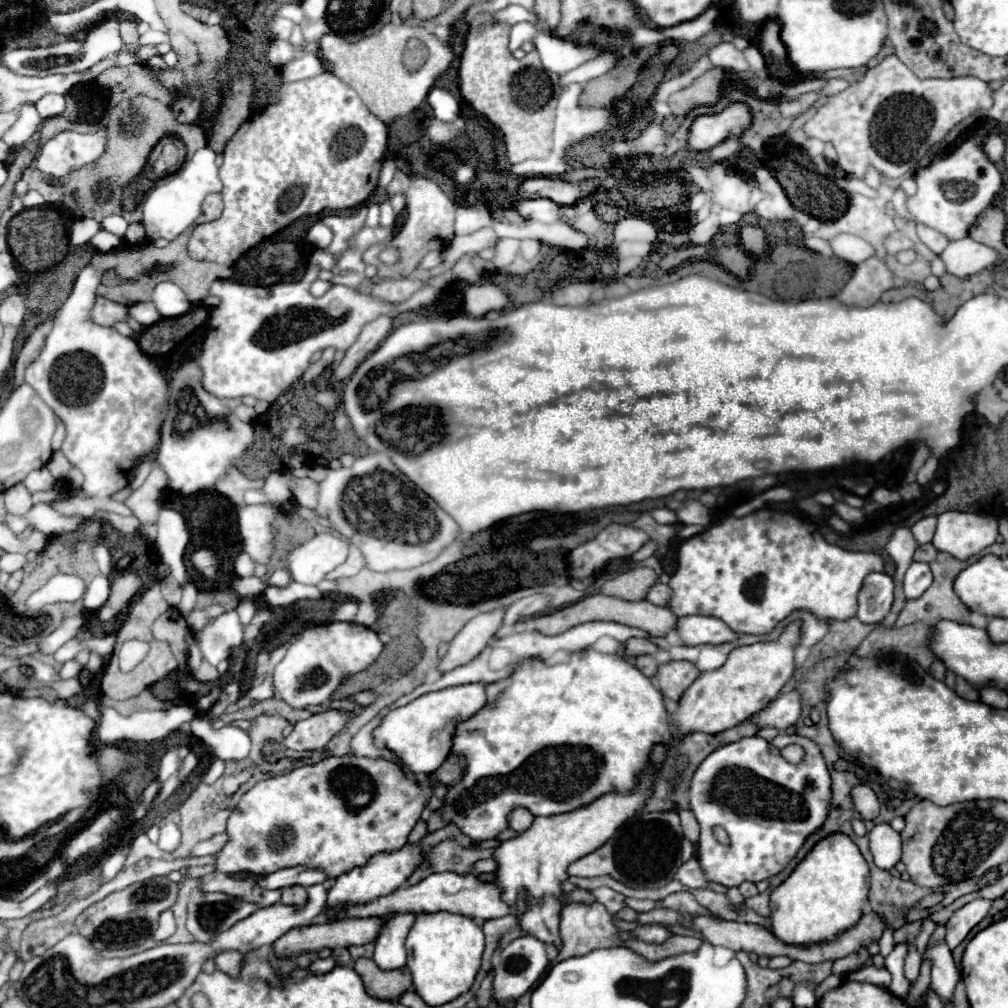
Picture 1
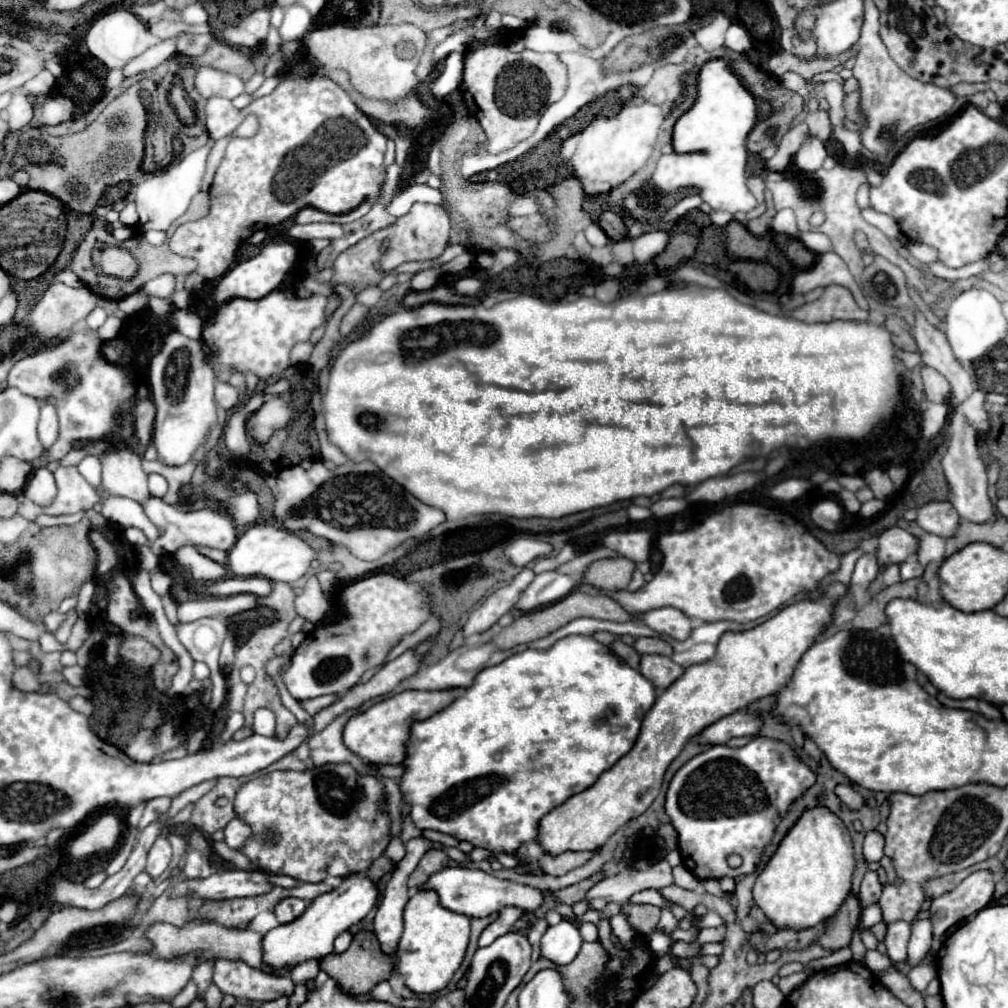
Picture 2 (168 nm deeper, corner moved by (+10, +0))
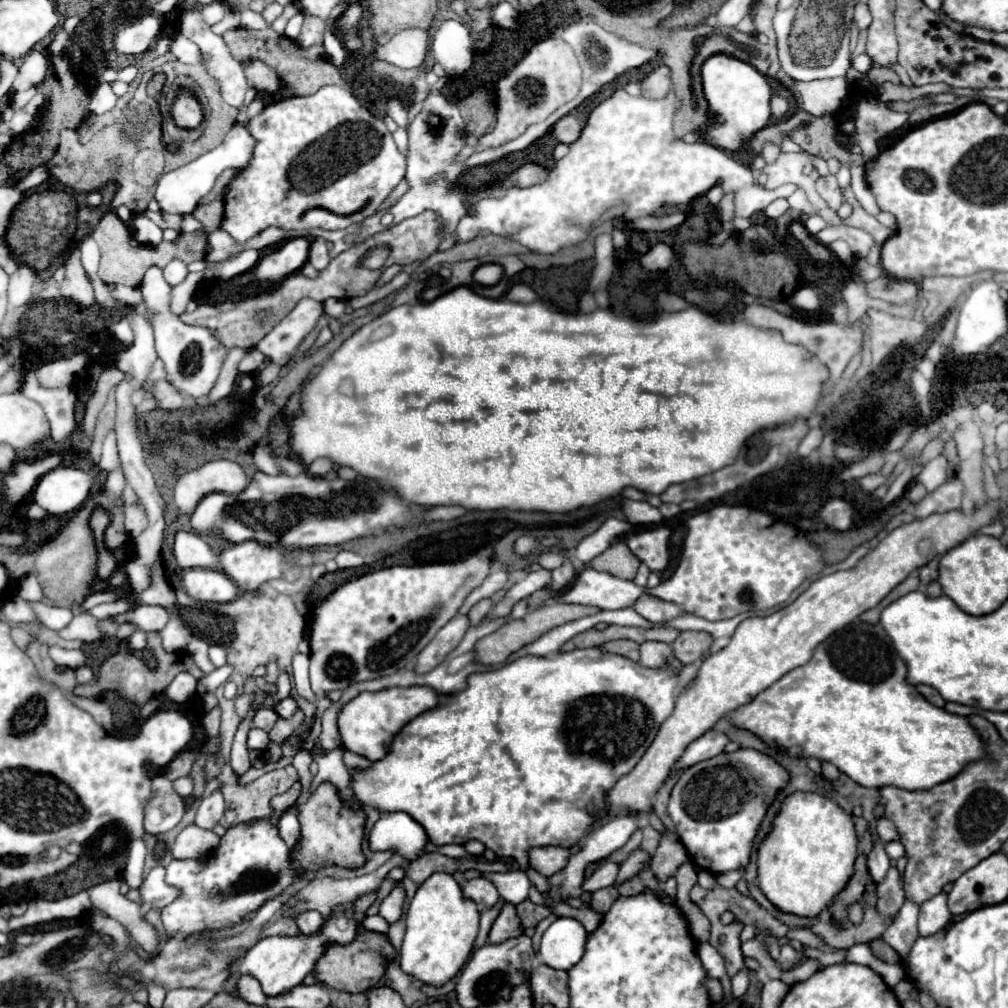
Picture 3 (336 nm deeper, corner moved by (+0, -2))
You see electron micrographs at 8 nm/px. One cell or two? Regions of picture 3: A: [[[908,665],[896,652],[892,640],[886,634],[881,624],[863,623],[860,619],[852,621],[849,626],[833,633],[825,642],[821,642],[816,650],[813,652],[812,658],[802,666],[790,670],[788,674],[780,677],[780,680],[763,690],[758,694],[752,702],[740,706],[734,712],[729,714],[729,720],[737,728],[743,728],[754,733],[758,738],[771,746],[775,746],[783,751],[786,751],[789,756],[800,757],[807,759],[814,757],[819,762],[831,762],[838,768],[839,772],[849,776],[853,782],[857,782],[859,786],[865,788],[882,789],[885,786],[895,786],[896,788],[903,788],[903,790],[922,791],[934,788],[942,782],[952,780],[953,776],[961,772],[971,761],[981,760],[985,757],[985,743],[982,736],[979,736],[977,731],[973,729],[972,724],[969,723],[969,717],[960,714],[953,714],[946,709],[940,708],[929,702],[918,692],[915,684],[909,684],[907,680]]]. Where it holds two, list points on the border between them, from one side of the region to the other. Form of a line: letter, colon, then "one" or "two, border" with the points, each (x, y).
A: one

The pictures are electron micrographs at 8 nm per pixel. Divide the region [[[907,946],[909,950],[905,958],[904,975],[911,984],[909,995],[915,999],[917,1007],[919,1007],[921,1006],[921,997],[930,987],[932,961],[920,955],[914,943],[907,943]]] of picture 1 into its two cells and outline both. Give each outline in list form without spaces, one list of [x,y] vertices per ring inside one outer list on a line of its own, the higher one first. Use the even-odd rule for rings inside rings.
[[[907,943],[907,946],[909,947],[909,950],[908,955],[906,955],[905,958],[904,975],[905,979],[909,981],[911,985],[914,985],[916,980],[918,980],[918,976],[920,975],[923,955],[918,953],[914,943]]]
[[[923,957],[921,961],[920,975],[914,985],[909,988],[909,995],[915,999],[917,1007],[921,1006],[921,997],[928,991],[931,983],[932,961]]]

